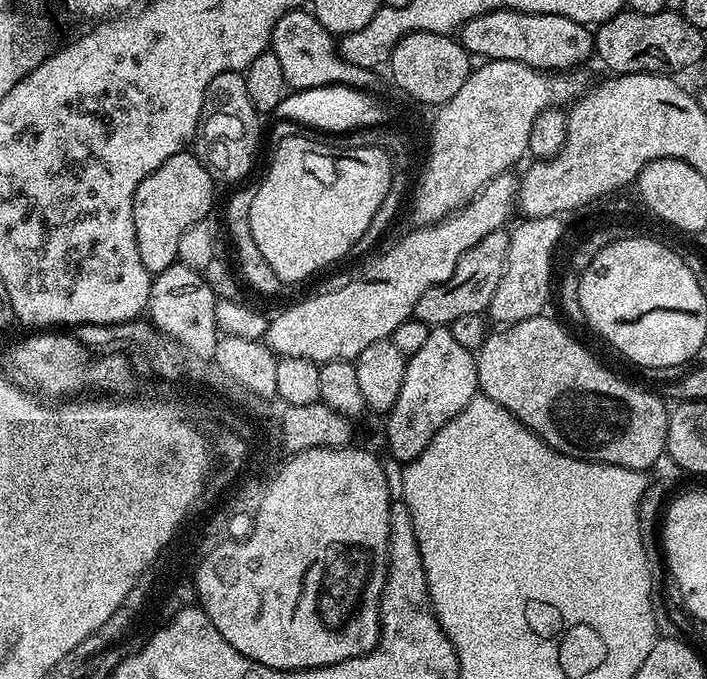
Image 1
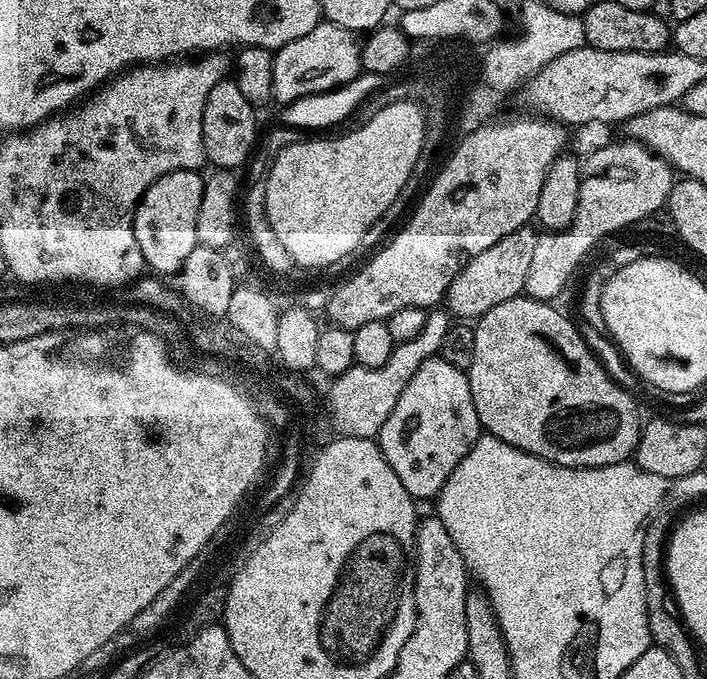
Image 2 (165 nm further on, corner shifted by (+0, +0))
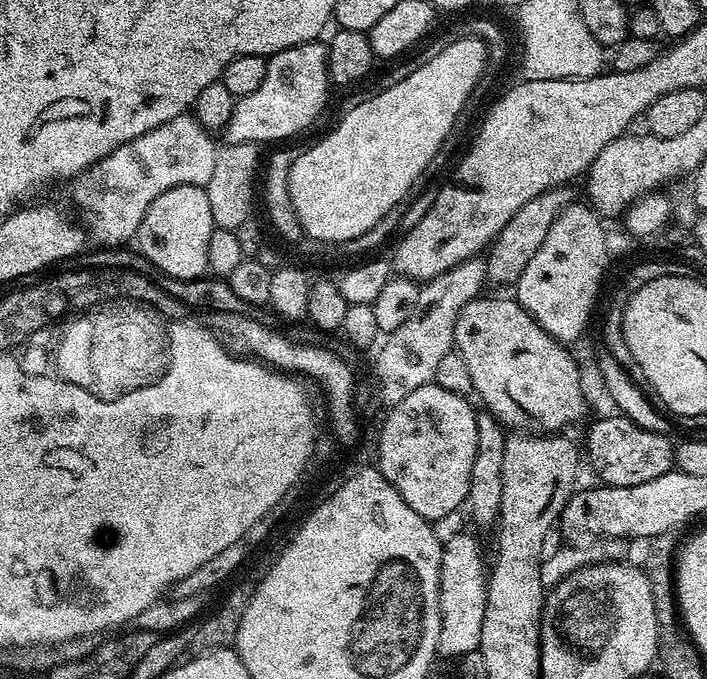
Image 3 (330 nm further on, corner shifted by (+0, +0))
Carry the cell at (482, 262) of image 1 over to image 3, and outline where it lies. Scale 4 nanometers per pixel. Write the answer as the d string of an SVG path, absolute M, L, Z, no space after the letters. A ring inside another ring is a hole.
M568 186L551 188L538 194L538 198L530 198L530 202L526 202L526 206L522 206L522 210L518 210L518 214L510 218L510 222L506 222L506 226L496 235L486 252L486 276L491 283L493 280L496 284L512 286L518 278L522 278L522 270L526 270L530 258L538 254L542 242L546 242L546 234L550 234L554 218L562 214L567 204L573 203L574 196L570 189Z

